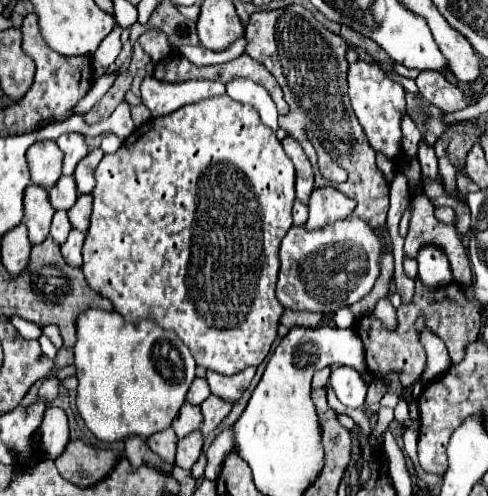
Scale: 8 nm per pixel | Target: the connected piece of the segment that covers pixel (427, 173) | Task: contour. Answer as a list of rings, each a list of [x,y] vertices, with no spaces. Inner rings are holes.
[[[427,143],[419,145],[419,155],[417,155],[419,163],[421,163],[421,173],[423,179],[439,179],[439,169],[437,169],[437,155],[433,151],[433,147],[429,147]]]

